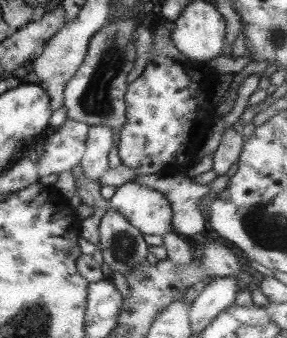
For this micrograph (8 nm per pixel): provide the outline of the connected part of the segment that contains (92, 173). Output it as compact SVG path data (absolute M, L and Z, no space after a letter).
M97 124L89 126L85 135L85 149L77 168L96 184L101 173L107 170L107 153L113 143L112 134L109 127Z

